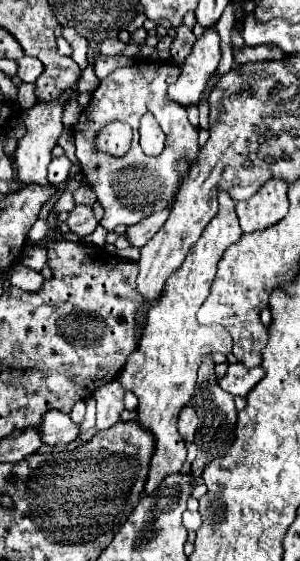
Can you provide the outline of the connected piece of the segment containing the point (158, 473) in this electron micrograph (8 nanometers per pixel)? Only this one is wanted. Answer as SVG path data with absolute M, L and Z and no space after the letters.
M219 190L217 216L207 224L199 242L189 250L179 270L175 270L165 280L159 302L147 314L147 326L143 330L139 348L127 358L127 364L117 376L123 390L133 390L139 398L139 422L157 438L145 492L153 492L165 476L179 472L185 462L187 450L185 442L177 434L177 414L181 412L181 406L187 406L187 402L195 394L195 380L201 356L207 352L221 352L227 356L233 348L231 334L223 326L201 326L195 314L209 296L209 288L217 274L217 264L223 252L239 238L241 228L235 214L235 202L229 198L227 192Z

